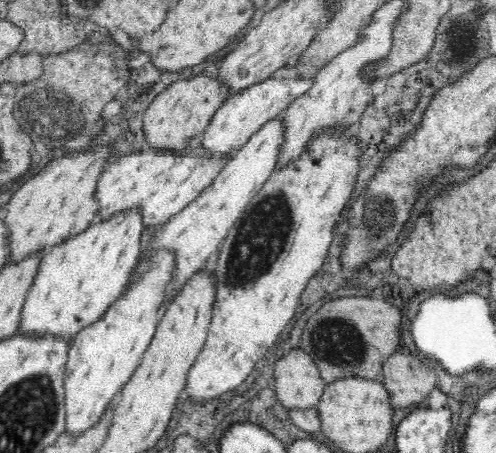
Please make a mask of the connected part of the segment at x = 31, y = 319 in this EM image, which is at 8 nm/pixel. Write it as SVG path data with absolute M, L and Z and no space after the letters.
M137 204L125 211L115 212L113 216L104 217L100 221L95 220L77 235L66 236L61 243L54 244L45 250L39 271L25 299L17 331L60 333L62 336L67 336L69 343L72 343L74 335L77 335L81 328L98 320L109 304L118 298L137 268L140 237L145 226L143 211L144 208Z

